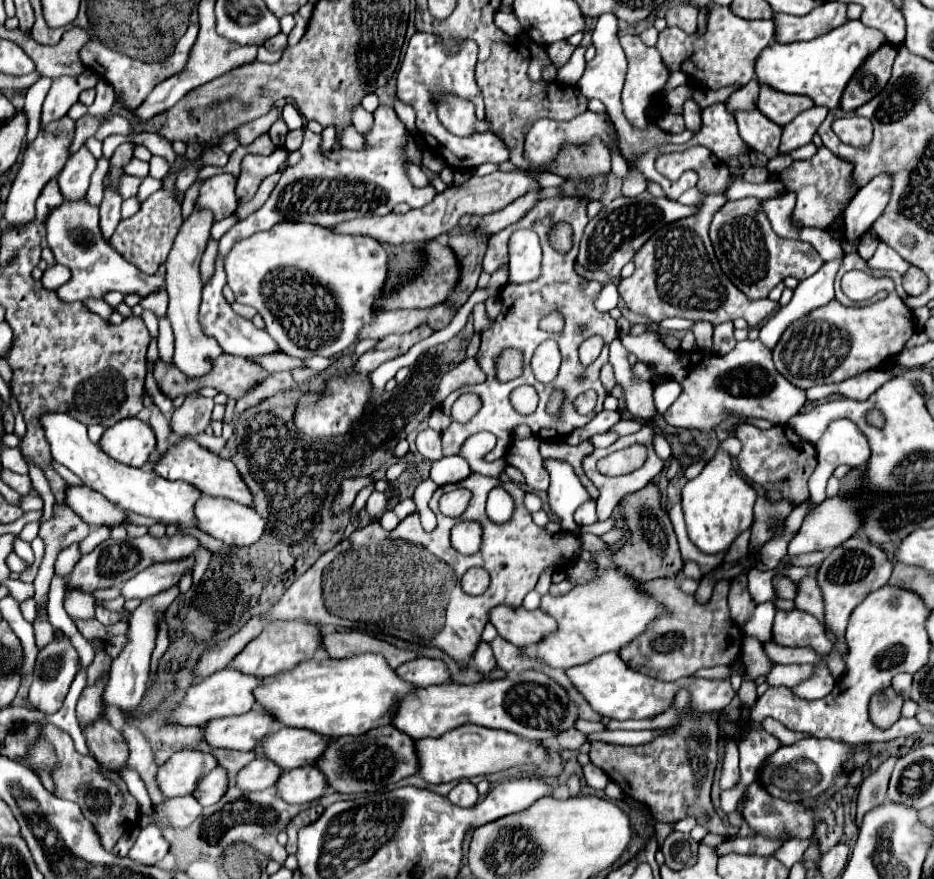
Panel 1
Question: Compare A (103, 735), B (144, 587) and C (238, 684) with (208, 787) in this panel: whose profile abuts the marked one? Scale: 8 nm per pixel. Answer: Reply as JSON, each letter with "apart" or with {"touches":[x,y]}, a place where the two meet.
{"A":"apart","B":"apart","C":"apart"}

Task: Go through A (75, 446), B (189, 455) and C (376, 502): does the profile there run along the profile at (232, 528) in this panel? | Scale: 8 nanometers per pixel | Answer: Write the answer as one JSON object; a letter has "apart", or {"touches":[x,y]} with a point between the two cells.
{"A":{"touches":[193,510]},"B":{"touches":[229,499]},"C":"apart"}

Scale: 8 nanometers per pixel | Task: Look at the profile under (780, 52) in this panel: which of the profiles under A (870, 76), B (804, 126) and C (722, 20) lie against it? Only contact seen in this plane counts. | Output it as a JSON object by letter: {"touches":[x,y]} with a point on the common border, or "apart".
{"A":{"touches":[857,70]},"B":{"touches":[822,106]},"C":{"touches":[757,58]}}

